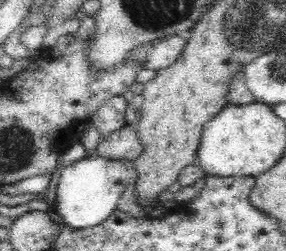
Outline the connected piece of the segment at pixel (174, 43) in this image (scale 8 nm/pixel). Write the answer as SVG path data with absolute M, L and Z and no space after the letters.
M173 35L161 39L157 44L153 43L151 48L148 48L145 58L145 69L151 69L157 72L163 68L167 68L172 65L187 44L186 35Z

